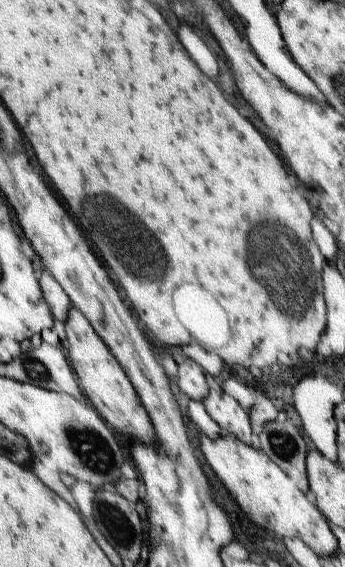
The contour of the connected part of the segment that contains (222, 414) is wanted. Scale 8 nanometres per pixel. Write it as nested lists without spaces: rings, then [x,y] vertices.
[[[213,379],[208,381],[210,390],[207,397],[202,399],[202,403],[211,416],[211,419],[221,427],[225,432],[232,433],[235,437],[242,440],[243,443],[251,444],[251,425],[249,425],[249,417],[247,413],[236,399],[231,395],[227,395],[221,389],[215,389],[219,385],[215,385]]]

